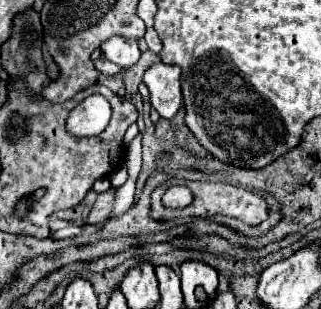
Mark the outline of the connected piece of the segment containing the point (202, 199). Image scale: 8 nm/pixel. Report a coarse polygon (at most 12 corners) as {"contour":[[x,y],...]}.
{"contour":[[198,181],[192,205],[164,207],[152,197],[152,217],[232,215],[258,225],[268,203],[242,187]]}

